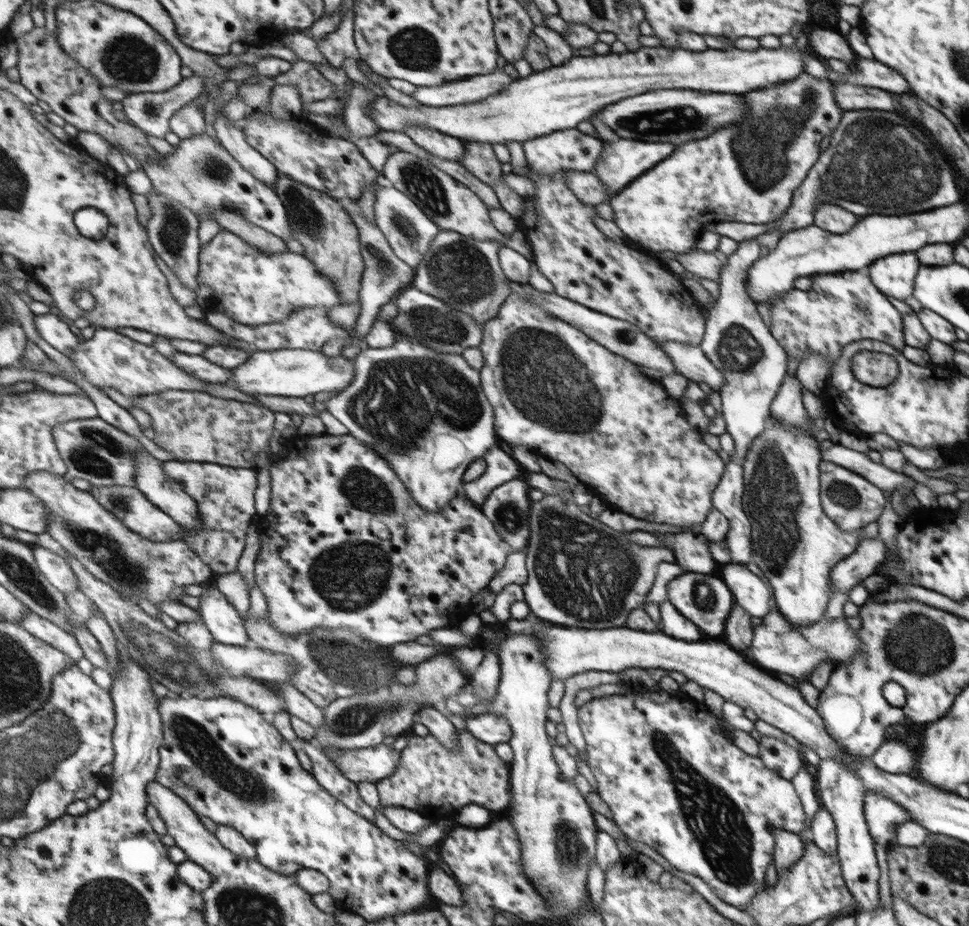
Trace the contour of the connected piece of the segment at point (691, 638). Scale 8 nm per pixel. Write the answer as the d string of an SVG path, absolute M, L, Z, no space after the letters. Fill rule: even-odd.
M667 600L658 604L660 614L660 631L676 639L685 642L697 642L704 639L700 630L689 622L677 609Z

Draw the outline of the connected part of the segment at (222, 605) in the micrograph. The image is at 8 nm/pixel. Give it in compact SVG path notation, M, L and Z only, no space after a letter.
M213 580L207 584L206 592L208 593L199 598L199 613L213 633L215 642L227 646L252 644L245 620Z

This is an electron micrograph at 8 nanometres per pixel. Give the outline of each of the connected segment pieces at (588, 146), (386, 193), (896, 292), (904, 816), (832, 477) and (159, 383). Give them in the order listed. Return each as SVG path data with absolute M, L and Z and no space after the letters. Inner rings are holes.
M576 127L558 130L553 134L532 138L523 142L523 150L530 168L537 174L552 176L558 169L592 172L593 165L602 149L602 141L591 135L583 134Z
M377 186L375 193L377 225L384 231L396 255L416 269L424 260L425 253L429 252L433 241L436 240L436 236L442 232L442 229L423 212L420 206L417 206L416 202L413 202L412 198L395 187Z
M915 252L888 254L873 261L865 272L878 291L903 301L912 296L913 279L920 265Z
M867 792L864 801L865 820L873 840L885 849L896 846L895 827L909 822L908 812L892 798Z
M821 461L821 499L820 506L825 506L825 514L829 514L841 530L849 532L864 528L870 522L876 521L883 512L885 500L879 487L873 486L868 480L845 467L829 461Z
M99 328L89 340L76 346L72 354L66 354L95 386L96 395L100 396L101 388L111 387L127 397L137 397L166 390L209 390L213 383L201 380L177 366L171 359L161 354L157 347L141 344L124 336L115 329Z

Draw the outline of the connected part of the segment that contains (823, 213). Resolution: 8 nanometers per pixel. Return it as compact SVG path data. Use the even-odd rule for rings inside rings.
M826 202L814 206L812 213L814 214L813 226L820 227L821 230L832 234L849 233L849 230L859 220L859 216L852 212Z

